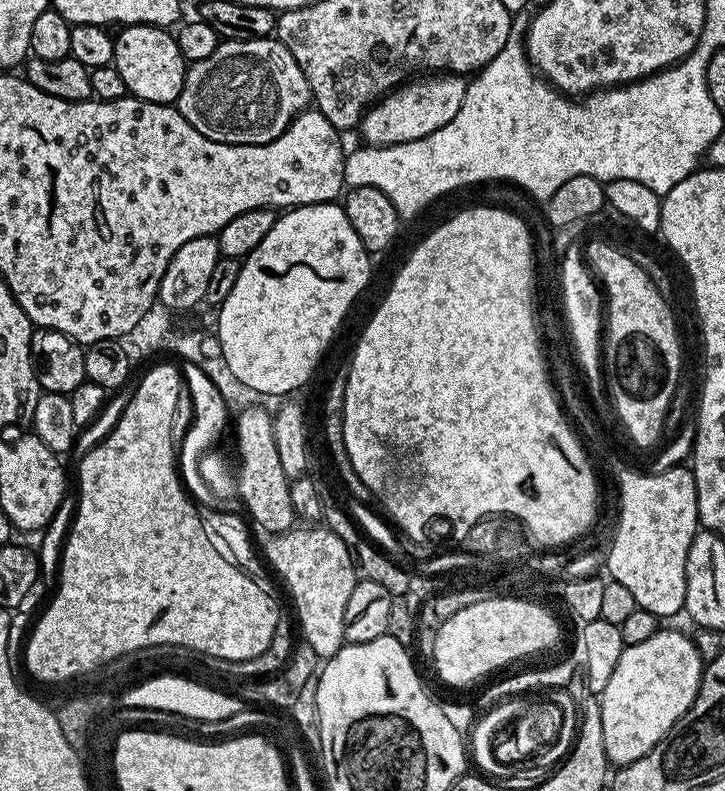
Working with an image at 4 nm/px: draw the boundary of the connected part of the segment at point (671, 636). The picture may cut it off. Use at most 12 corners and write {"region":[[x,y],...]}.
{"region":[[695,642],[625,647],[598,693],[609,765],[634,762],[696,701]]}

